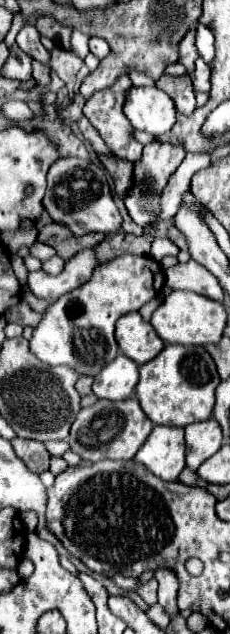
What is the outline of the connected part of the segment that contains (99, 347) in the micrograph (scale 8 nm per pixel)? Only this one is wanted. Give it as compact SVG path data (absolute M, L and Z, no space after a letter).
M124 253L122 257L116 257L110 263L100 263L96 265L86 285L62 295L46 309L42 321L34 327L30 339L30 351L46 365L66 365L72 367L78 375L96 375L106 363L110 363L118 355L118 345L114 339L116 321L126 313L138 311L144 303L154 299L156 293L162 289L162 285L164 285L164 271L158 265L158 261L154 261L152 257Z

